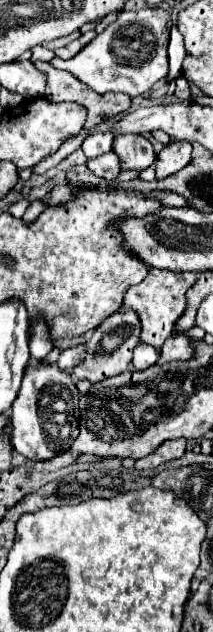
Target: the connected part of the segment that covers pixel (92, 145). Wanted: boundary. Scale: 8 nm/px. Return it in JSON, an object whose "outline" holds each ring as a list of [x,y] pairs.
{"outline":[[[98,132],[98,134],[92,134],[92,136],[88,136],[88,138],[84,140],[82,150],[84,150],[84,154],[86,154],[88,158],[96,158],[96,156],[100,156],[100,154],[110,152],[110,150],[112,150],[112,142],[114,142],[112,134],[108,134],[108,132]]]}

